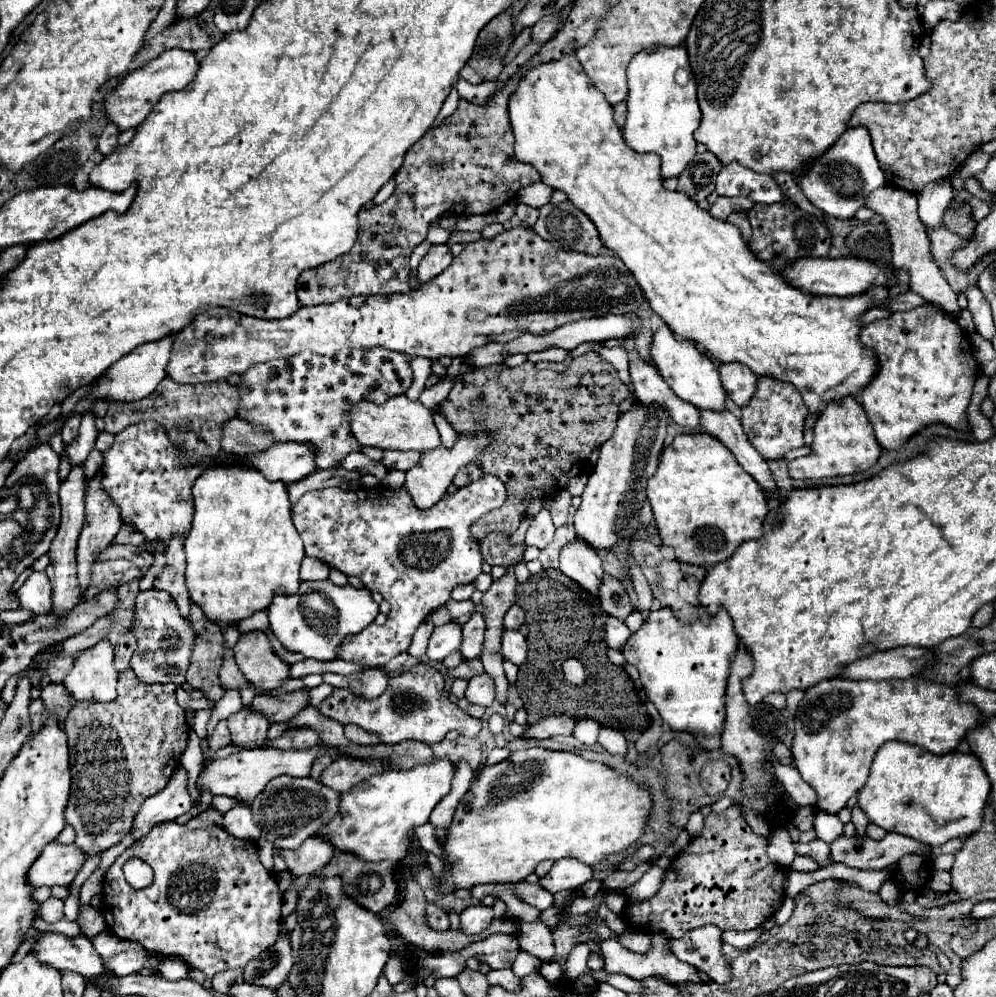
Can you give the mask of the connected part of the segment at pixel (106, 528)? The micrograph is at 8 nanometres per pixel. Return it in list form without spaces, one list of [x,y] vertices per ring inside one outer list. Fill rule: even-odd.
[[[100,474],[90,480],[88,484],[88,490],[86,490],[86,520],[84,520],[84,528],[80,532],[80,538],[78,538],[78,548],[76,548],[76,562],[78,562],[78,588],[80,588],[80,600],[84,598],[84,592],[86,588],[90,586],[90,576],[92,576],[92,564],[96,562],[96,556],[112,544],[114,536],[118,534],[122,526],[122,520],[120,520],[120,512],[118,512],[118,506],[114,506],[114,502],[108,498],[108,494],[100,488]]]

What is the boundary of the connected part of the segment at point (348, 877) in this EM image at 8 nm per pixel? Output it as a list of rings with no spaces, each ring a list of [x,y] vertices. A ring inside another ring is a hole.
[[[336,852],[332,860],[328,862],[328,866],[318,876],[320,878],[330,878],[330,876],[342,878],[346,896],[350,896],[352,900],[356,900],[356,904],[376,914],[382,912],[386,906],[390,906],[398,894],[396,880],[394,880],[394,866],[390,862],[372,864],[372,862],[364,862],[356,858],[354,854]],[[372,874],[380,878],[380,888],[376,892],[368,888]]]

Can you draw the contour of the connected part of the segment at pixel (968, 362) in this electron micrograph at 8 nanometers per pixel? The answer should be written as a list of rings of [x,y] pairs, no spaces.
[[[920,306],[910,312],[896,312],[886,320],[876,320],[862,330],[862,342],[878,352],[880,370],[860,394],[860,404],[864,406],[876,438],[886,450],[900,450],[916,432],[932,424],[944,424],[958,432],[970,430],[968,406],[972,400],[972,388],[980,374],[978,362],[972,354],[968,336],[958,326],[954,316],[942,312],[936,306]]]

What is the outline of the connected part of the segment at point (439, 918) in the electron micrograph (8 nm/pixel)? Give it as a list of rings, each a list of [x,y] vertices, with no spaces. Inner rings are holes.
[[[428,904],[426,906],[426,922],[430,928],[434,930],[448,930],[450,928],[450,920],[448,914],[444,910],[440,910],[436,904]]]

